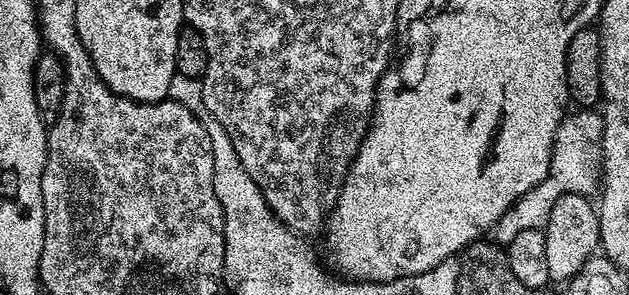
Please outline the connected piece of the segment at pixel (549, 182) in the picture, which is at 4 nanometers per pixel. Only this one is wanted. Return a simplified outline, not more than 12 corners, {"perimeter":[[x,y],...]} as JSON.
{"perimeter":[[596,111],[560,120],[550,171],[494,226],[506,247],[543,229],[562,195],[597,192]]}

